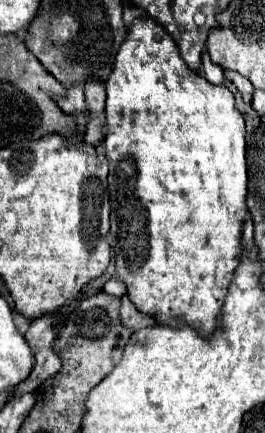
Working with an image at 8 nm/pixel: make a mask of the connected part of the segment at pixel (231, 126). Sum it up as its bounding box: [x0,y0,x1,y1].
[105,18,247,334]

